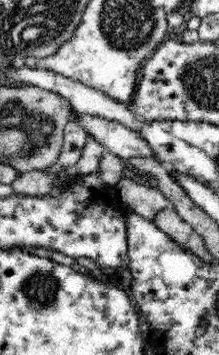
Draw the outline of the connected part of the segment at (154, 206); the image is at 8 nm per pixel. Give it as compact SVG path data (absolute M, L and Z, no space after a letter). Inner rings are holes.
M124 177L117 184L118 197L128 210L135 211L147 220L152 220L164 208L174 210L165 195L158 189L136 182L133 178Z

